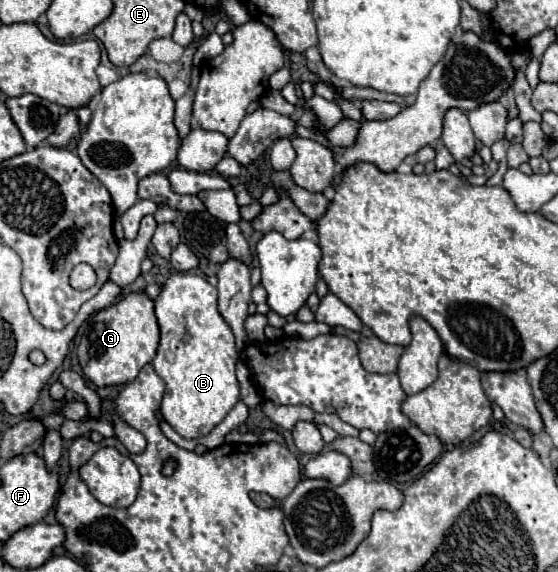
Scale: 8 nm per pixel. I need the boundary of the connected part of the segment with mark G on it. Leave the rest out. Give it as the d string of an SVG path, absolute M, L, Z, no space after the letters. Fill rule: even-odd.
M130 292L116 304L96 312L86 322L86 330L78 344L78 358L84 374L96 386L114 386L130 382L152 362L160 342L160 328L154 316L154 300L146 292Z

